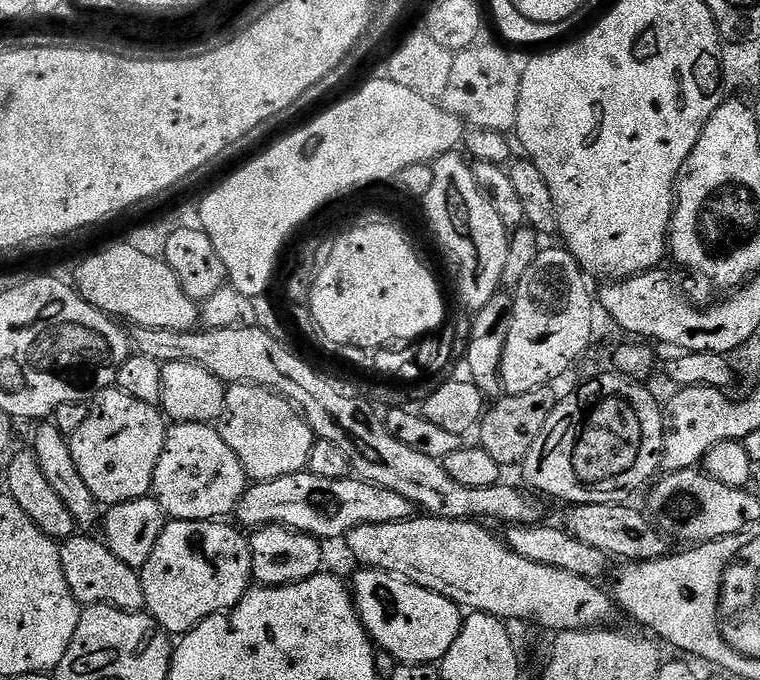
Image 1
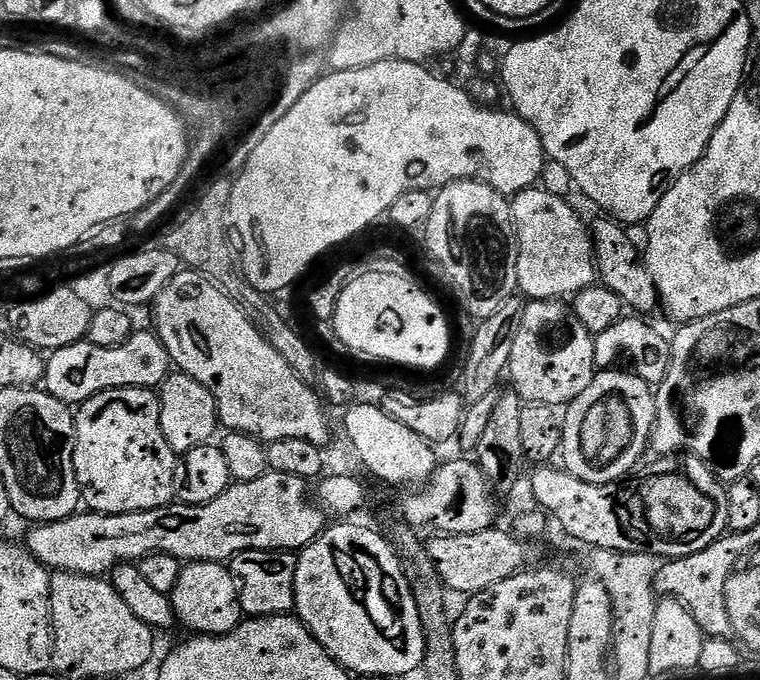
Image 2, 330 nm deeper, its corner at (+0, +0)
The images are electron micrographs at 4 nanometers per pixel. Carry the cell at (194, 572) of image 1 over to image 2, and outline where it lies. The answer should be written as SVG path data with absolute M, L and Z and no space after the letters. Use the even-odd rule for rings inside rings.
M197 560L188 562L181 567L178 574L178 586L170 594L172 608L176 612L176 619L189 628L189 633L201 636L225 636L232 632L242 622L240 610L240 589L236 586L236 579L223 563L214 560Z

